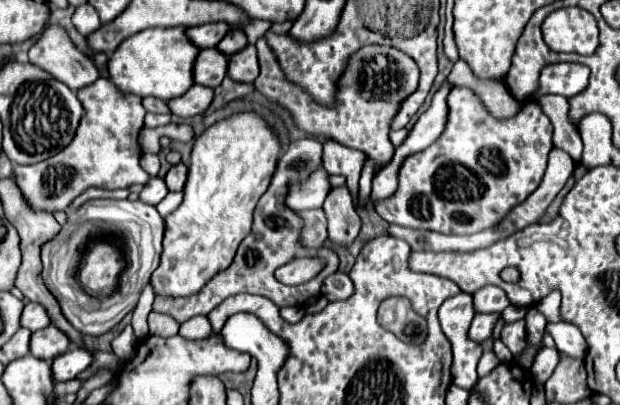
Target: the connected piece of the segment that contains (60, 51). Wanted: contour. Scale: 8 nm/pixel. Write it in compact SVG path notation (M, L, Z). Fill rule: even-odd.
M46 25L40 39L30 47L28 51L30 63L42 67L44 71L48 71L52 77L56 77L58 81L62 81L64 85L68 85L72 91L80 91L82 87L92 85L100 73L96 69L96 65L92 63L90 57L86 57L82 51L78 51L72 43L72 39L66 35L66 29L62 25Z

